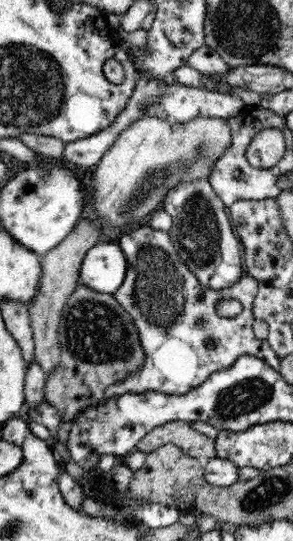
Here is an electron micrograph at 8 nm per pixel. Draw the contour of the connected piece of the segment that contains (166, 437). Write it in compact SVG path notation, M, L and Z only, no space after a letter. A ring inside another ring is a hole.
M181 420L155 427L137 443L135 450L147 455L158 450L163 444L169 443L178 446L183 453L204 463L216 458L215 439L201 434L191 427L190 423Z

